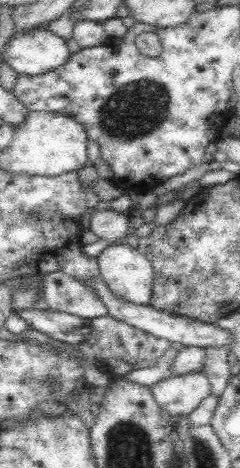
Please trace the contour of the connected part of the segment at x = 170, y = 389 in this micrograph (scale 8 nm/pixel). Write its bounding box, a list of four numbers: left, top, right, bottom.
[150,370,212,416]

